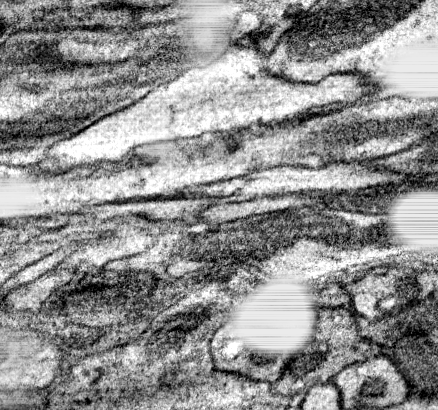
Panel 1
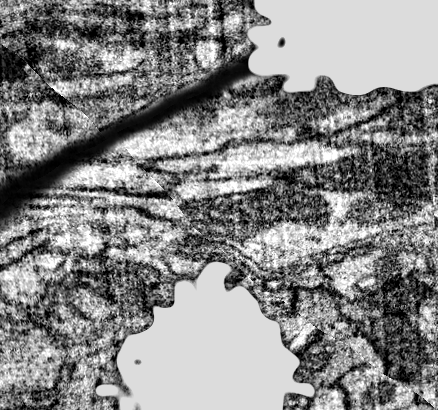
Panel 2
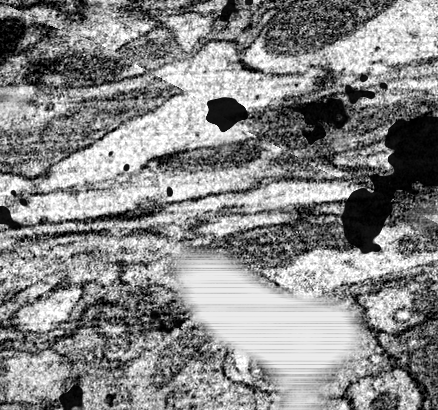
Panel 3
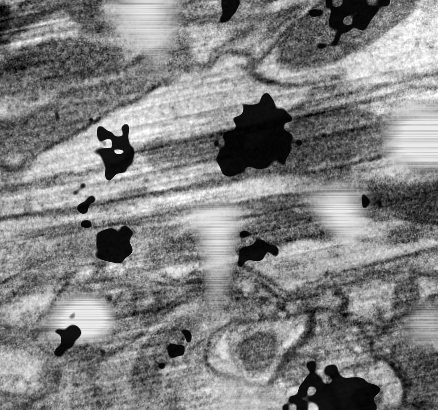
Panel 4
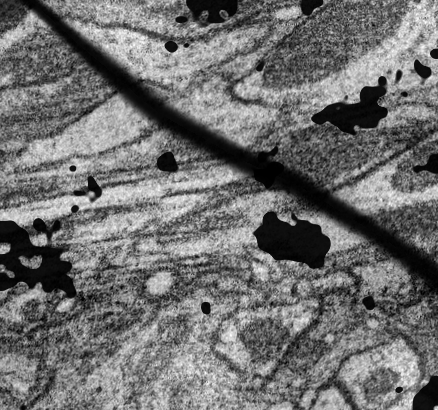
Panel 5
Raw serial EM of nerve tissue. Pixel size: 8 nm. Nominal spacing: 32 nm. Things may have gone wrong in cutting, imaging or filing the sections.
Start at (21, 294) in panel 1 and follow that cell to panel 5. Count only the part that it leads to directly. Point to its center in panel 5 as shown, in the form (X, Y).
(19, 309)

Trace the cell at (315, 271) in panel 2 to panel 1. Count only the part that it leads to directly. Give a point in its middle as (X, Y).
(334, 295)

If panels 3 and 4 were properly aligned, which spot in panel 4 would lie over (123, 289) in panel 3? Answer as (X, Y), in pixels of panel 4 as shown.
(107, 279)

